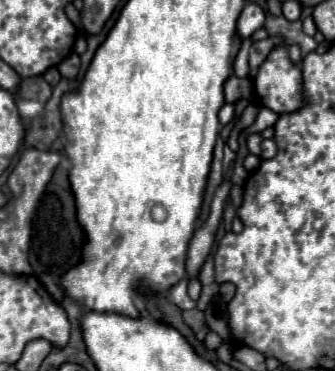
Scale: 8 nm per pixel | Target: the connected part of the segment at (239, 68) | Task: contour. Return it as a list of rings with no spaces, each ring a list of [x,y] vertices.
[[[245,39],[241,51],[239,51],[237,59],[235,59],[235,67],[233,67],[233,69],[235,69],[235,75],[237,75],[237,77],[247,77],[247,73],[249,73],[249,65],[247,65],[249,45],[251,45],[251,39]]]

